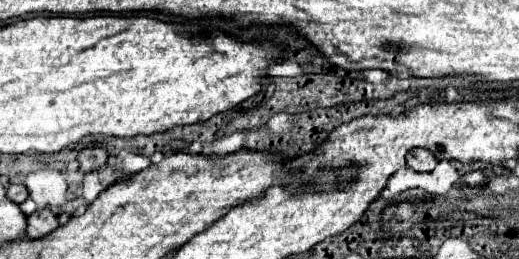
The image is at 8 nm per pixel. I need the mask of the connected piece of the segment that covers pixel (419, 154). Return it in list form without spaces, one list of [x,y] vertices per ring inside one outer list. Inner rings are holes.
[[[412,149],[406,155],[406,165],[414,171],[432,171],[436,167],[436,163],[438,163],[438,159],[426,149]]]

